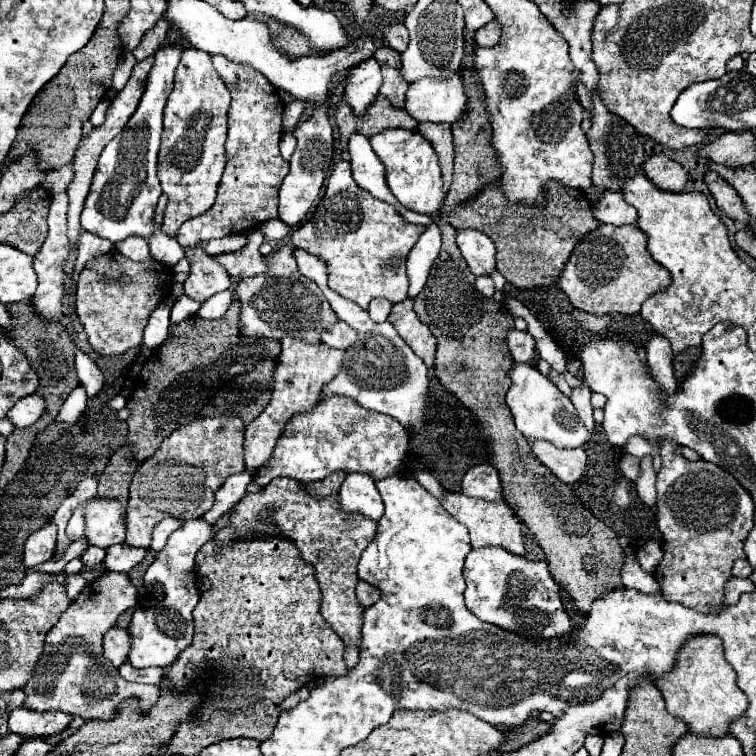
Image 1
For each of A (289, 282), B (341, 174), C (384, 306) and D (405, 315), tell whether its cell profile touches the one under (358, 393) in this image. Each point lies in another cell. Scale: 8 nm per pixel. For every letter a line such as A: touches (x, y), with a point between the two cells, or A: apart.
A: touches (316, 285)
B: touches (327, 279)
C: touches (373, 319)
D: touches (409, 345)

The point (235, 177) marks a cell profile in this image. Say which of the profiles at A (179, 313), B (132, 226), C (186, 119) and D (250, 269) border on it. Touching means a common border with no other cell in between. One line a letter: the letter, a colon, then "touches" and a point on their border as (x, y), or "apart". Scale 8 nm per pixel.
A: touches (192, 298)
B: touches (180, 246)
C: touches (224, 145)
D: touches (224, 268)

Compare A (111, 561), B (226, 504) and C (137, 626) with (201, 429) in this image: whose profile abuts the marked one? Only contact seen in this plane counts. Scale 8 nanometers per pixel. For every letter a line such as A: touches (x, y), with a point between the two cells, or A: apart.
A: touches (133, 547)
B: touches (220, 487)
C: touches (193, 518)

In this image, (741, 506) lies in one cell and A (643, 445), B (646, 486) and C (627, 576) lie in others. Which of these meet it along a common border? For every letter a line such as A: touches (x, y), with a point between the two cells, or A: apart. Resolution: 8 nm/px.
A: touches (660, 455)
B: touches (655, 490)
C: touches (656, 581)

